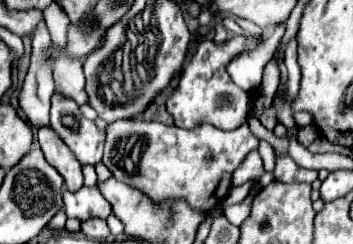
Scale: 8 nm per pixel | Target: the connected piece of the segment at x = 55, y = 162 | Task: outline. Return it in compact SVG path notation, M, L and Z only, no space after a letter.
M39 129L37 139L45 153L45 159L65 179L67 191L79 191L79 187L83 187L83 173L79 161L75 159L75 155L71 155L69 147L55 135L53 129Z

